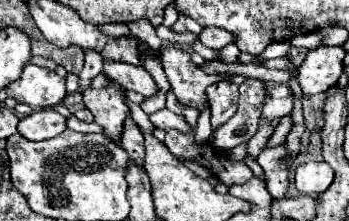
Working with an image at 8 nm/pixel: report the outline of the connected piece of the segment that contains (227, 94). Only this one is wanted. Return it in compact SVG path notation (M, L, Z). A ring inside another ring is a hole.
M218 81L206 91L212 109L212 129L224 125L238 109L238 85L232 81Z

